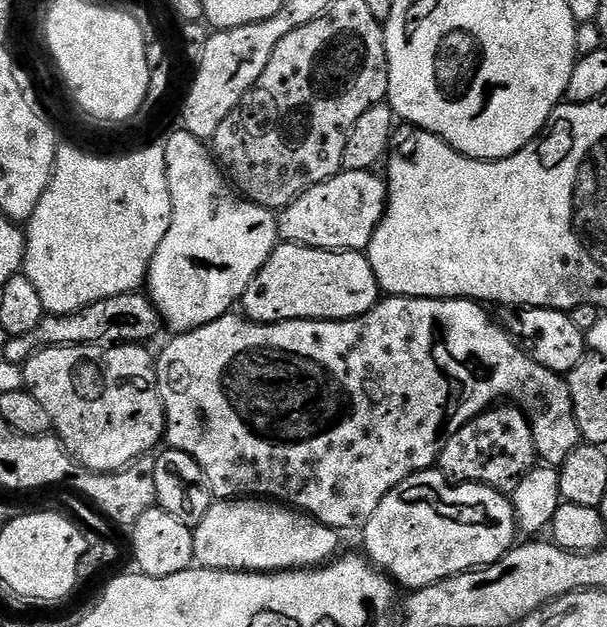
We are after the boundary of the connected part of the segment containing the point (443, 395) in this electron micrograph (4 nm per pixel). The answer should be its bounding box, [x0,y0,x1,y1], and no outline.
[155,297,582,532]

